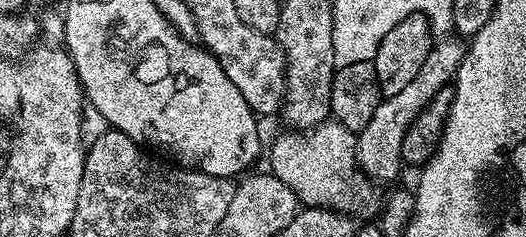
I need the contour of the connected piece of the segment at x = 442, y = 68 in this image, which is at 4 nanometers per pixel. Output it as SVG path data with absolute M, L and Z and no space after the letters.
M440 37L432 45L429 56L425 56L425 64L421 64L421 72L417 72L417 77L403 91L397 92L397 96L389 96L380 101L377 112L369 116L369 124L366 124L365 128L357 134L355 144L355 161L368 179L376 183L391 182L398 176L399 169L404 169L401 144L405 140L405 132L409 124L413 124L417 115L433 100L433 96L441 88L454 83L464 49L464 43L458 37Z

